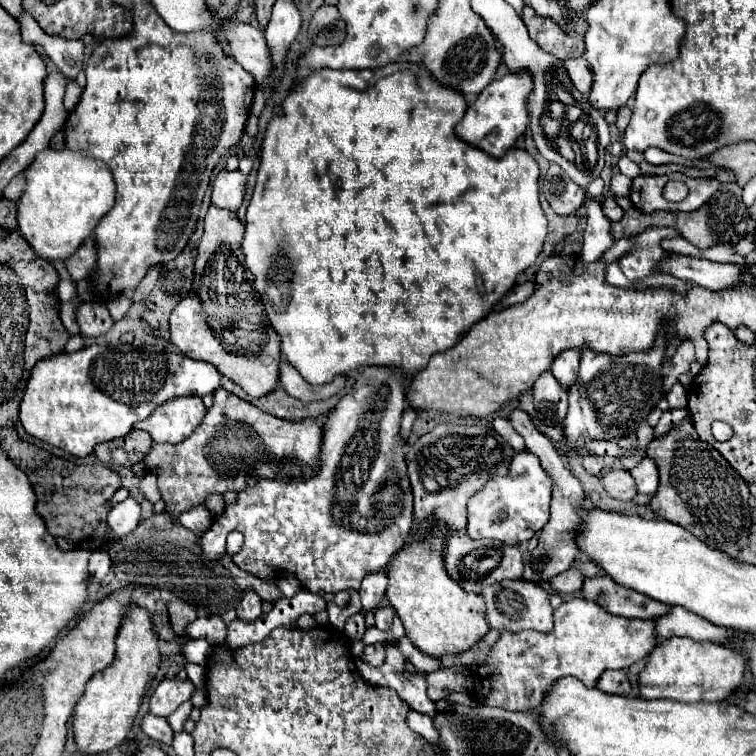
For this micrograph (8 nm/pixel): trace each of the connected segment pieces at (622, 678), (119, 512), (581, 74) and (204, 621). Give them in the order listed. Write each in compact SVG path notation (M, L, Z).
M607 670L601 674L599 682L597 682L599 690L605 690L607 694L631 694L631 684L627 678L625 670Z
M125 498L123 502L115 504L109 512L109 518L107 518L107 524L113 532L113 540L119 540L123 536L127 536L133 528L137 528L137 524L141 522L141 506L135 498Z
M567 58L567 60L563 60L563 68L565 68L565 72L569 72L573 86L581 94L589 94L591 84L593 84L593 74L587 66L587 60L585 58Z
M197 618L185 626L185 634L191 640L205 638L211 644L223 642L223 636L227 636L227 624L221 622L221 618Z

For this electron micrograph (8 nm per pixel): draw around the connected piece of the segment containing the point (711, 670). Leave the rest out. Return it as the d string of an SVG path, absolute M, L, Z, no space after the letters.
M691 638L661 640L639 674L641 698L671 698L679 702L719 702L727 698L743 680L745 656L733 648L713 642L695 642Z

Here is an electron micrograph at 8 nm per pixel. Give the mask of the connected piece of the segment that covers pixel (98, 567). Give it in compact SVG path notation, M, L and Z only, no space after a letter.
M97 550L97 552L91 554L91 558L89 558L89 574L93 578L105 578L109 568L111 568L111 560L109 560L107 552Z

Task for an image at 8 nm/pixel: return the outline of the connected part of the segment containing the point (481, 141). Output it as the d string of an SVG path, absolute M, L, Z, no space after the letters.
M505 72L499 80L495 78L481 96L477 96L463 116L463 120L455 126L455 134L459 140L483 150L493 158L501 158L509 148L515 146L517 138L529 126L529 112L527 112L527 94L531 92L531 76L527 72L511 74Z

